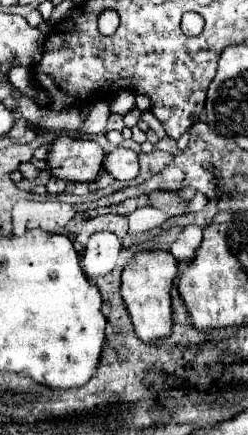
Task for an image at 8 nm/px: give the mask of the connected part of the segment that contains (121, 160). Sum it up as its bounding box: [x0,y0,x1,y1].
[104,146,138,182]

